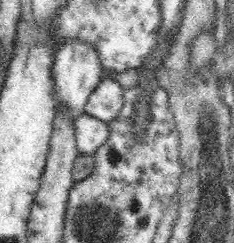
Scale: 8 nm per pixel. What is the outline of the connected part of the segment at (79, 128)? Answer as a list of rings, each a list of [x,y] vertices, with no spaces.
[[[84,113],[74,120],[75,139],[78,153],[82,156],[94,156],[98,148],[102,148],[102,144],[110,134],[108,123],[98,120],[95,116]]]

